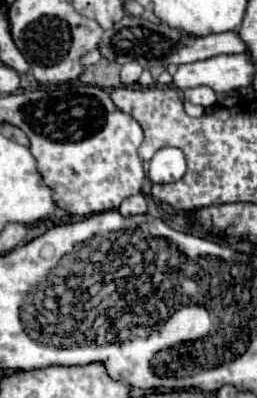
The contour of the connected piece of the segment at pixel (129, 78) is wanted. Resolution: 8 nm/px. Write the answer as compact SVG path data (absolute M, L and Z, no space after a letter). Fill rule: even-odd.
M137 62L125 64L123 70L121 70L121 82L123 82L125 86L131 86L131 84L135 84L135 82L139 80L141 72L143 72L143 68L141 68Z

